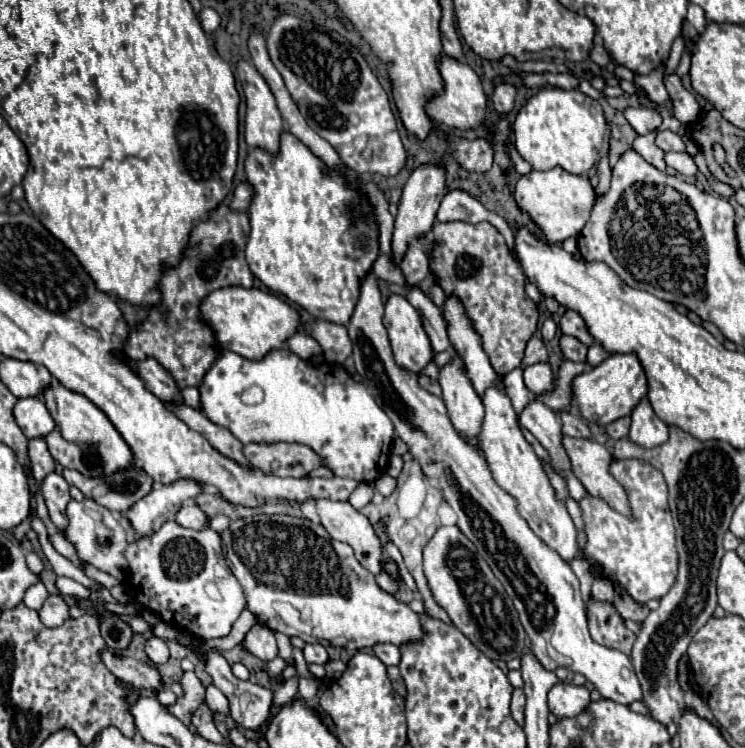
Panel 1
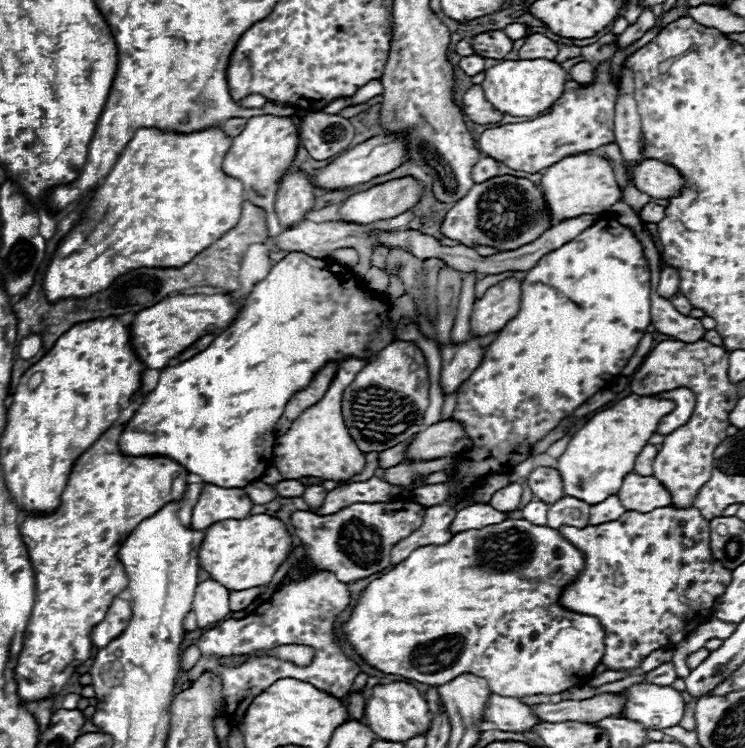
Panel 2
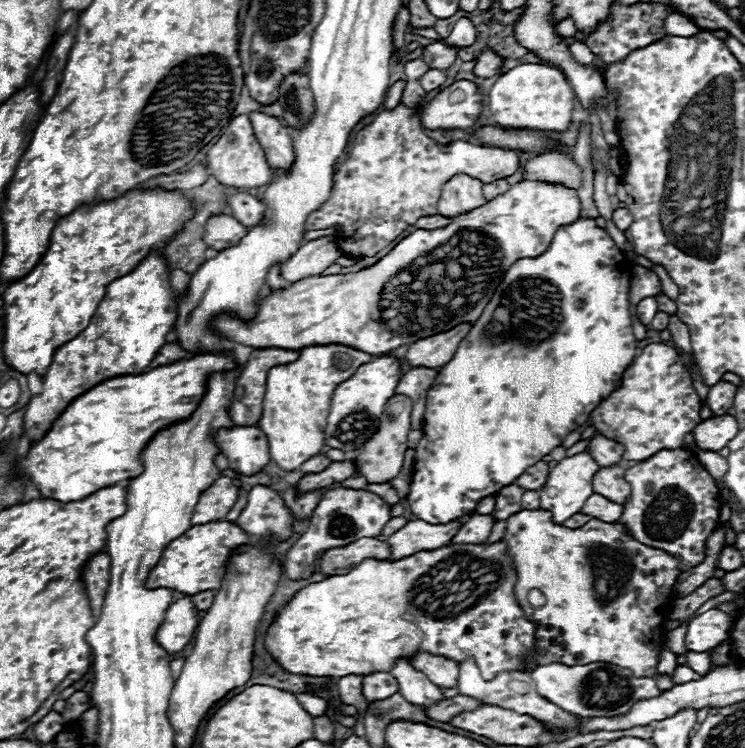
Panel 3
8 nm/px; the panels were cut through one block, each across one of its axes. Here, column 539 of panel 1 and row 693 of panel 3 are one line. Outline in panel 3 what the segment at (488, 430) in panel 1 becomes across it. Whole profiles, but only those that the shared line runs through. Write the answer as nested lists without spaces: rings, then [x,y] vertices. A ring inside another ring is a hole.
[[[464,660],[464,662],[458,662],[458,682],[456,682],[454,688],[462,696],[470,696],[470,698],[476,698],[484,704],[512,710],[516,714],[526,714],[526,716],[532,716],[540,722],[552,722],[554,726],[564,726],[564,728],[574,728],[576,726],[578,716],[568,714],[566,710],[560,710],[558,706],[552,706],[552,702],[540,698],[536,694],[536,686],[532,686],[530,674],[526,674],[526,672],[500,672],[492,680],[484,680],[480,676],[480,670],[476,668],[474,660]]]

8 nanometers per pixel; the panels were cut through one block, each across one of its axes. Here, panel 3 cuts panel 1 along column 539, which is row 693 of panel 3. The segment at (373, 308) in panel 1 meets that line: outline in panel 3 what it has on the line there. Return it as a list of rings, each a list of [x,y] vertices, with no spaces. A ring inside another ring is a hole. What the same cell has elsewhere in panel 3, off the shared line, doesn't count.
[[[590,662],[590,664],[548,664],[536,668],[530,678],[536,684],[536,692],[548,702],[560,706],[562,710],[576,716],[592,716],[592,714],[624,714],[632,708],[640,698],[652,698],[660,694],[654,678],[636,678],[630,670],[620,668],[616,664],[606,662]]]

